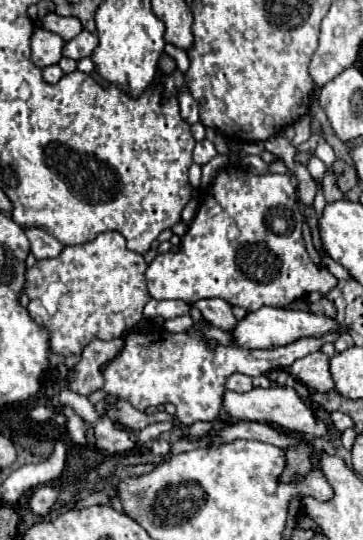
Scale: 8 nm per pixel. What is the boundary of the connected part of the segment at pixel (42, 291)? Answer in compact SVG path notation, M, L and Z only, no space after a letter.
M117 231L99 233L93 241L63 247L55 259L39 259L33 267L27 267L23 291L29 297L27 311L35 323L49 331L49 347L57 355L81 355L83 347L95 339L115 339L131 331L143 317L143 307L151 299L145 283L147 263L143 255L129 251L125 239Z

